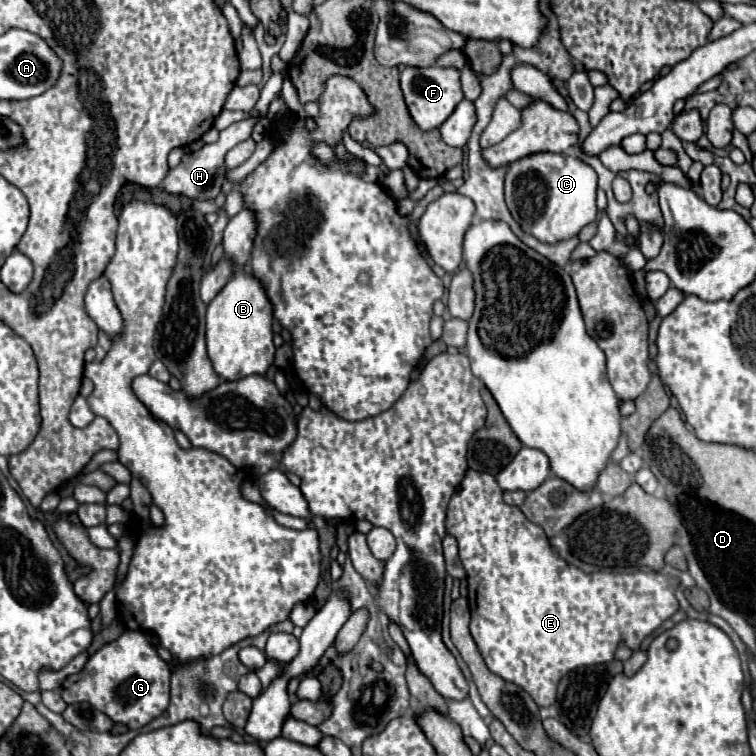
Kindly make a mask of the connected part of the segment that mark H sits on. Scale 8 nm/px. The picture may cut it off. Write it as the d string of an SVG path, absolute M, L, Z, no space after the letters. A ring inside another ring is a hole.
M254 110L254 112L250 112L250 116L248 116L246 120L234 122L232 126L228 126L226 130L222 130L218 142L206 144L206 146L204 146L202 150L198 150L198 152L186 154L186 156L182 158L180 166L176 166L176 168L172 168L172 170L168 172L168 176L166 176L164 182L162 182L162 188L164 188L166 192L170 192L170 194L186 194L186 196L192 198L192 200L198 200L198 198L200 198L200 200L216 198L216 194L220 192L222 182L224 182L224 156L226 156L226 152L228 152L232 146L236 146L238 142L248 140L248 138L252 136L254 126L256 126L260 120L262 120L262 116Z

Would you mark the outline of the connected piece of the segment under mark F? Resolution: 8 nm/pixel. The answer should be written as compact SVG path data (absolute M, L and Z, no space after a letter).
M440 66L404 68L400 72L400 88L414 124L422 130L438 128L454 112L456 104L462 100L460 72L456 68L440 68Z

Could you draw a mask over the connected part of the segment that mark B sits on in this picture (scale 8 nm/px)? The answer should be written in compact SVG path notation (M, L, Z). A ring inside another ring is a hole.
M236 270L232 280L208 304L206 344L214 370L224 380L240 380L248 374L264 374L274 362L272 302L262 282L248 270Z

